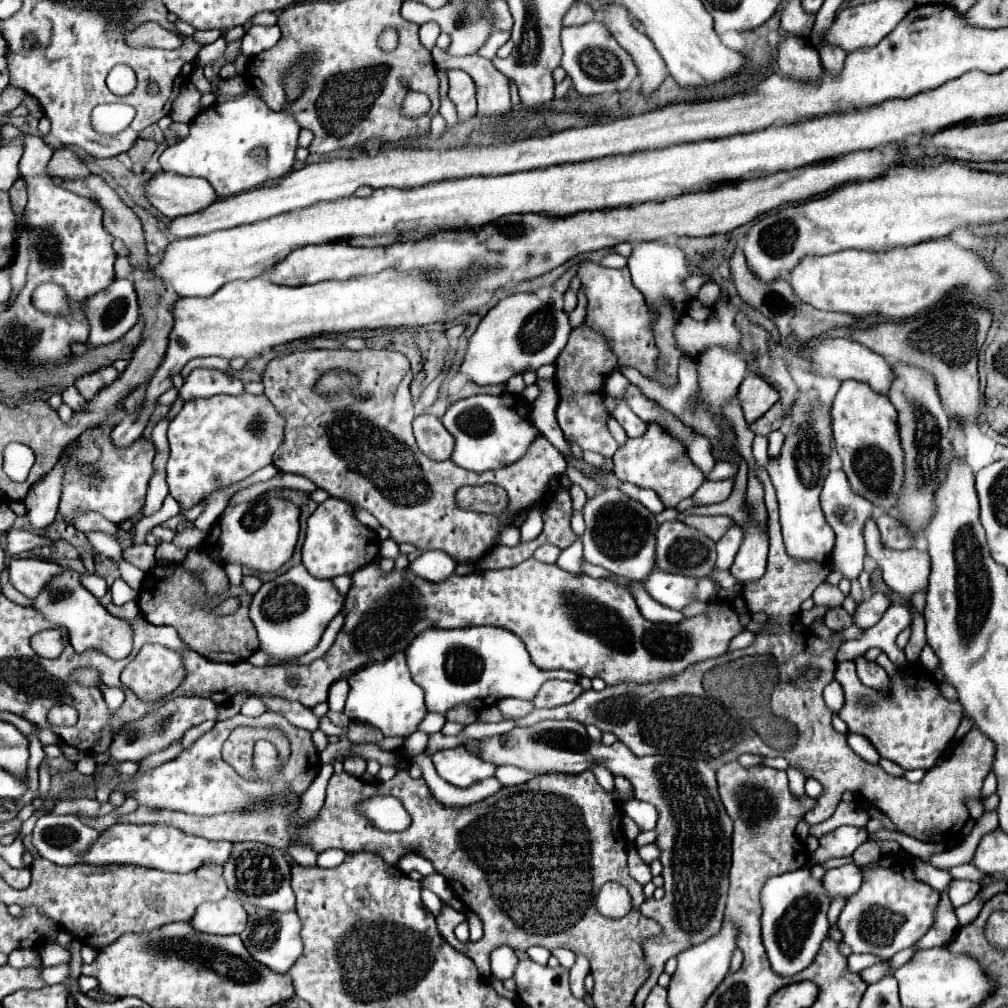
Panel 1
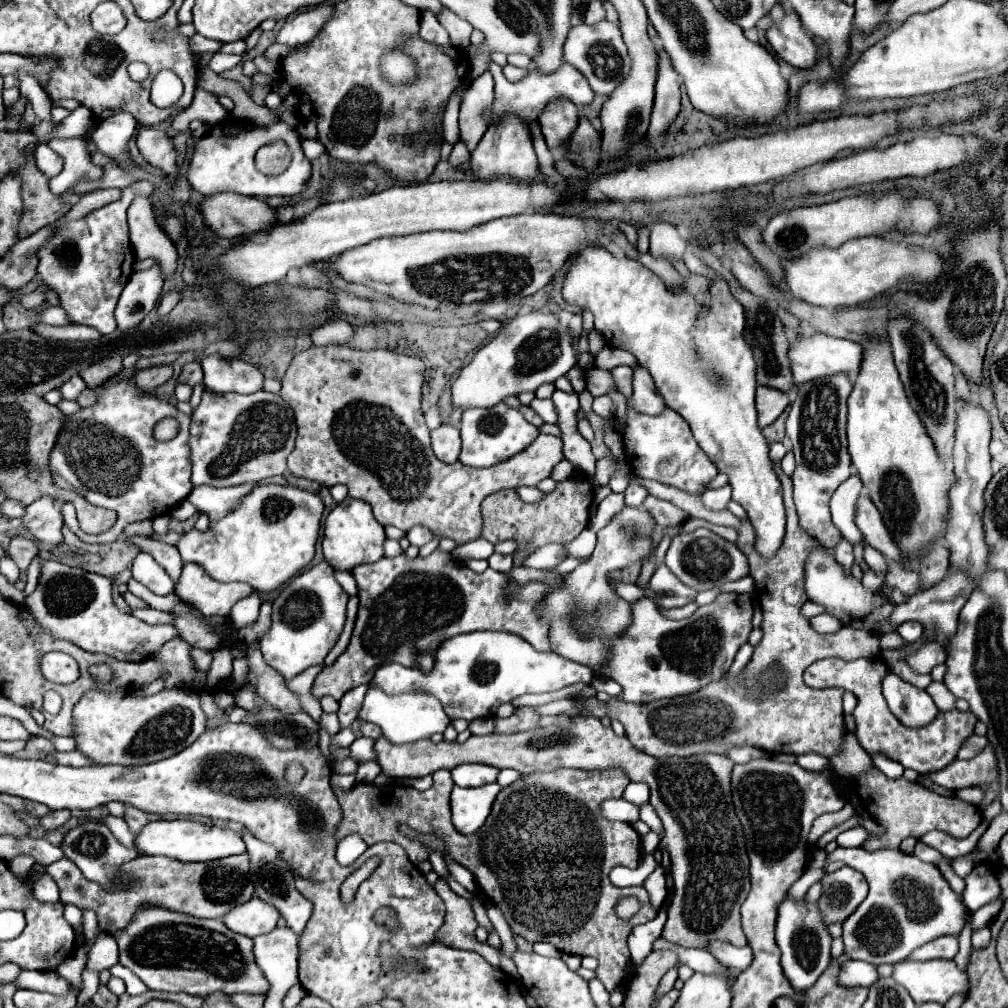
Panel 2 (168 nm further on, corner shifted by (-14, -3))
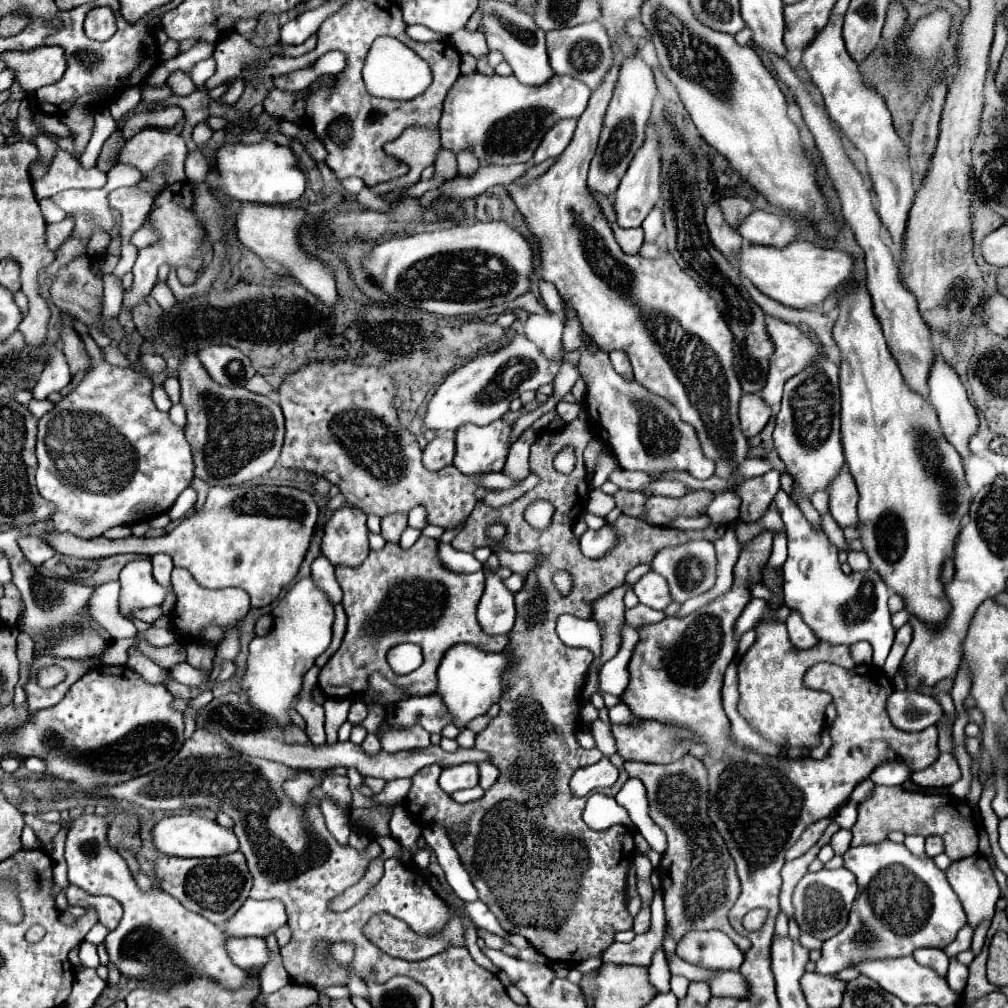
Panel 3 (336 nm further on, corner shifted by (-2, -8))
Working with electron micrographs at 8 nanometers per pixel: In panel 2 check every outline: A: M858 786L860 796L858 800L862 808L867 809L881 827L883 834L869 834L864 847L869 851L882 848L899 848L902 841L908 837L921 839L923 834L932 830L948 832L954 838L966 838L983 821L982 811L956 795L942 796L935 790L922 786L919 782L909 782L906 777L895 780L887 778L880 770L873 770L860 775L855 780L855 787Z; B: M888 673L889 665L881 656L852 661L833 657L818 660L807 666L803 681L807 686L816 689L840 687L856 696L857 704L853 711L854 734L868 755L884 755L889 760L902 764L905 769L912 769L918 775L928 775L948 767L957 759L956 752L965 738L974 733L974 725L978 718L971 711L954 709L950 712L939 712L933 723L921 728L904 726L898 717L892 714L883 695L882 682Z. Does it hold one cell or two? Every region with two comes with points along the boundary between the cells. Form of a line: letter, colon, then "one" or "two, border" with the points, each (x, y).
A: one
B: one

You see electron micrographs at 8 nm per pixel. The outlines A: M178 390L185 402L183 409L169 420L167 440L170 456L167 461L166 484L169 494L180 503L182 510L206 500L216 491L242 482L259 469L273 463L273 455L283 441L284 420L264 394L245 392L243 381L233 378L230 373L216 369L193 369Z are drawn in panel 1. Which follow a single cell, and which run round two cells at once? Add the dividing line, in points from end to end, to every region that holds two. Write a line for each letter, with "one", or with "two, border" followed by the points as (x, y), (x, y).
A: two, border (245, 392), (236, 395), (230, 392), (221, 392), (209, 397), (192, 398), (185, 402)

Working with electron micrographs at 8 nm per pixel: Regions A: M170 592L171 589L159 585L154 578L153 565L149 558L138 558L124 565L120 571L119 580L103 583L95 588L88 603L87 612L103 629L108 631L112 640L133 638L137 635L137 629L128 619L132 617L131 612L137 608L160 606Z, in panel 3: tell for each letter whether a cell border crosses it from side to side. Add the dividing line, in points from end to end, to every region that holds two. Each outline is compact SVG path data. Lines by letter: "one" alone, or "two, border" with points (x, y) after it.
A: two, border (119, 580), (118, 611), (127, 618)

